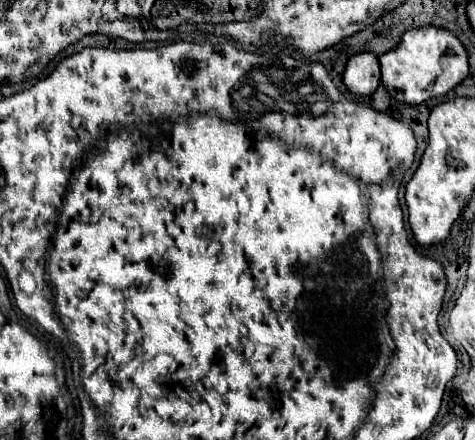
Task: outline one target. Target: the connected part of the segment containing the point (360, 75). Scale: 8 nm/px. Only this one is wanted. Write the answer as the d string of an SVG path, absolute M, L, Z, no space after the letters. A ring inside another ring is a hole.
M370 52L356 54L348 60L342 74L344 86L356 96L370 96L380 86L380 64Z

